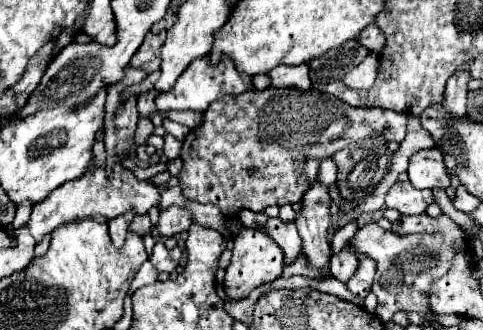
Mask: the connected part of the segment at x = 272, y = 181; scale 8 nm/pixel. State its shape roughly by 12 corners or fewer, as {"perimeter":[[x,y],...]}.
{"perimeter":[[316,88],[212,102],[184,138],[188,200],[296,204],[324,158],[406,116]]}

